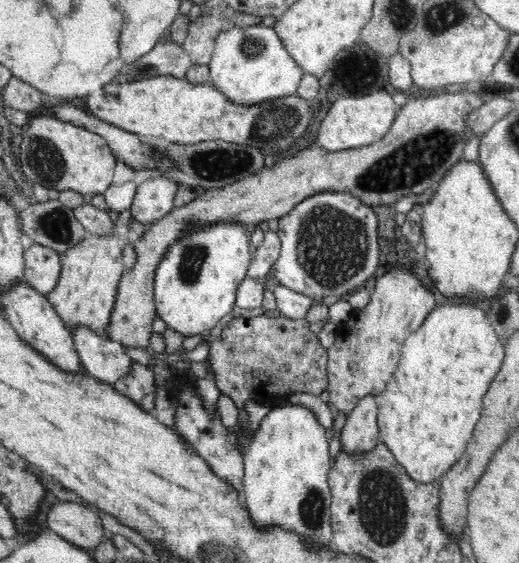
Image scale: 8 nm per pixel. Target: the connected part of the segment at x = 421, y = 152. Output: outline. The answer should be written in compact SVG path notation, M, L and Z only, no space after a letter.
M486 83L486 86L482 84L482 88L477 86L479 84L476 84L475 86L471 86L467 89L462 89L460 92L456 93L445 93L445 94L438 94L435 96L428 96L427 98L421 98L418 96L417 99L415 98L409 98L408 101L402 105L401 107L398 108L397 114L396 114L396 120L392 122L392 126L390 130L384 135L384 138L382 140L379 140L378 142L374 142L368 146L362 146L359 148L354 148L354 149L348 149L348 150L340 150L340 151L329 151L326 149L323 149L320 146L310 146L307 149L304 149L303 151L300 151L299 153L296 153L292 155L290 153L288 156L280 158L276 164L271 167L267 168L265 167L261 171L258 171L256 174L253 174L252 176L243 178L242 180L232 182L232 184L228 184L228 186L224 186L224 188L220 189L206 189L206 192L203 195L200 195L199 197L196 197L191 203L188 203L187 205L184 205L183 207L178 207L174 208L171 210L171 212L168 212L164 218L160 218L160 220L157 220L156 222L153 223L153 225L143 234L143 237L141 237L138 241L134 241L135 243L135 252L137 253L137 262L136 265L134 266L134 269L132 271L126 270L126 272L123 274L123 280L120 282L119 285L119 294L117 295L116 298L116 304L114 304L114 310L113 314L111 317L111 324L110 327L107 329L107 332L105 336L110 337L110 339L119 342L120 345L127 346L127 347L136 347L136 348L145 348L149 345L148 340L150 340L150 336L153 334L153 322L154 318L156 316L156 307L154 304L154 288L155 288L155 273L156 273L156 268L158 268L158 264L162 262L162 258L164 258L164 254L168 252L168 247L173 243L176 242L177 238L180 238L181 236L184 236L190 229L193 229L194 227L205 227L206 225L211 225L212 223L217 223L217 222L228 222L228 221L234 221L236 223L244 223L245 225L257 225L258 223L262 221L268 221L272 219L278 219L280 216L284 216L284 214L288 214L296 204L300 204L302 200L306 200L306 198L310 198L310 196L314 196L314 194L318 194L318 192L347 192L348 194L351 194L352 196L355 196L358 200L361 200L364 204L367 204L368 206L372 205L393 205L395 204L396 200L398 198L402 198L402 196L414 196L417 194L424 194L426 190L430 190L432 188L433 190L436 188L436 186L439 184L439 182L446 176L446 173L464 156L464 146L466 146L466 141L469 140L472 137L472 129L470 127L466 127L466 121L464 121L464 118L470 114L470 112L474 112L474 110L478 110L478 108L482 107L482 104L486 102L488 99L490 99L492 96L491 94L488 94L488 97L484 98L482 95L480 95L481 90L488 90L487 86L488 84Z

